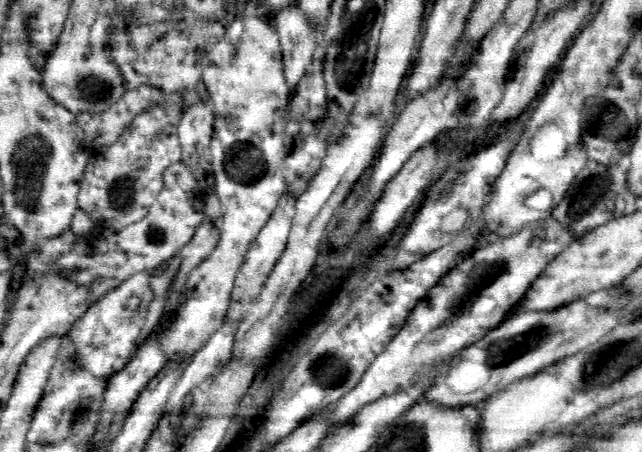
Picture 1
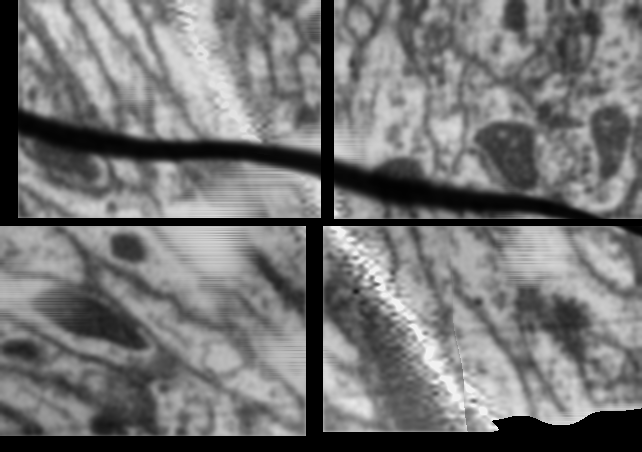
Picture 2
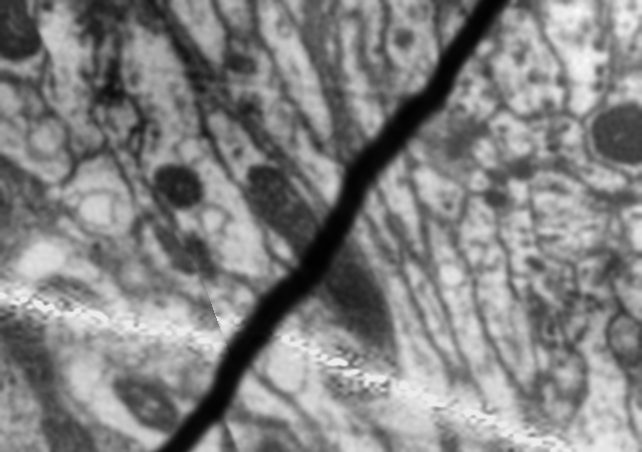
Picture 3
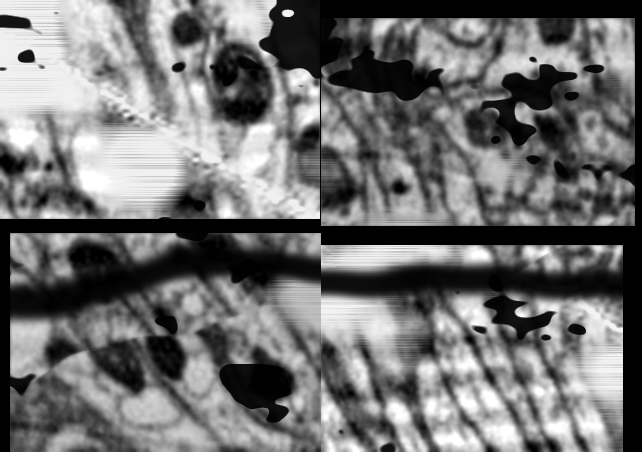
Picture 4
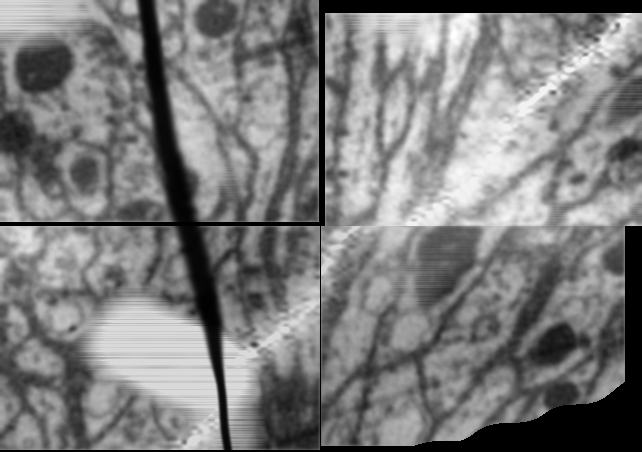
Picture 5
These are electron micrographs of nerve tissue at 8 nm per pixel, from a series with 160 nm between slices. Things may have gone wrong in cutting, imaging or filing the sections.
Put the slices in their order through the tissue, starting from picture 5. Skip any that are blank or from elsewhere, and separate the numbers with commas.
5, 2, 1, 3, 4

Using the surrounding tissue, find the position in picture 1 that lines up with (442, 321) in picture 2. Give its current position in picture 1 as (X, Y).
(205, 373)

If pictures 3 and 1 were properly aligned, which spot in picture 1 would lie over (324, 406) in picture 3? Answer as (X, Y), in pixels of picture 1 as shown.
(361, 401)

